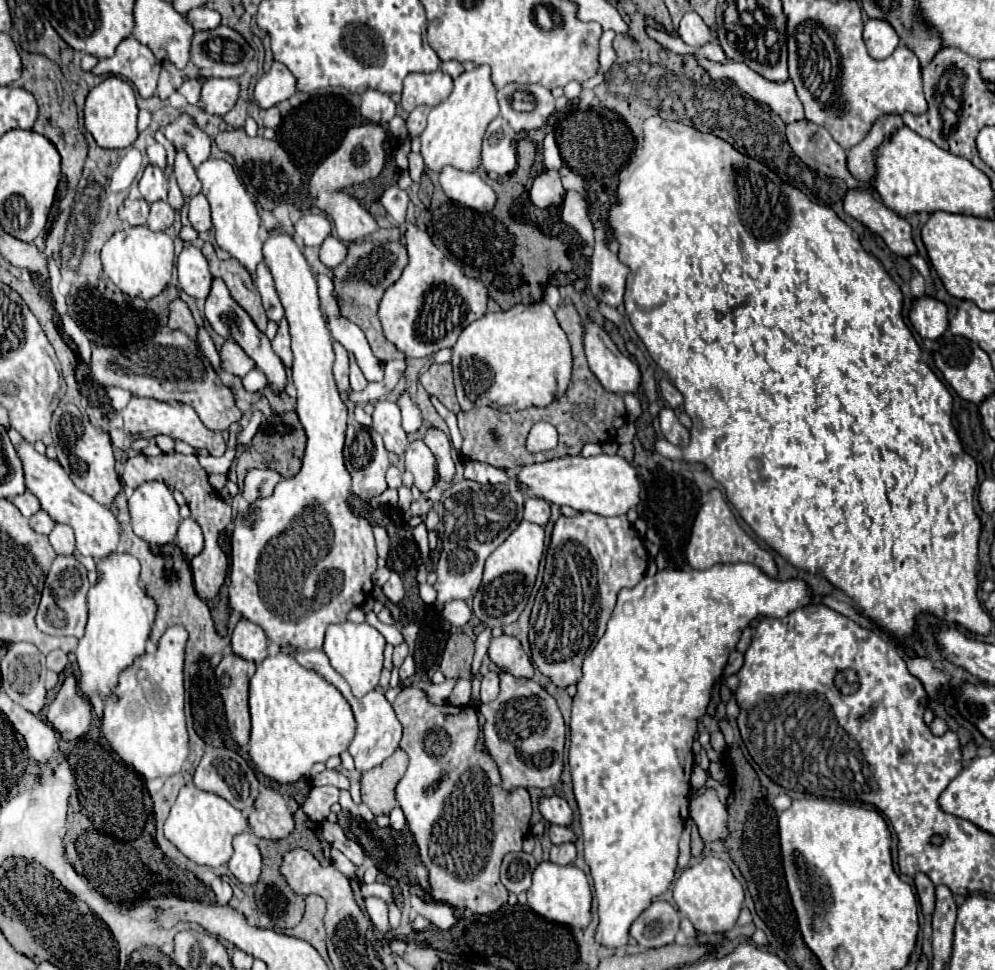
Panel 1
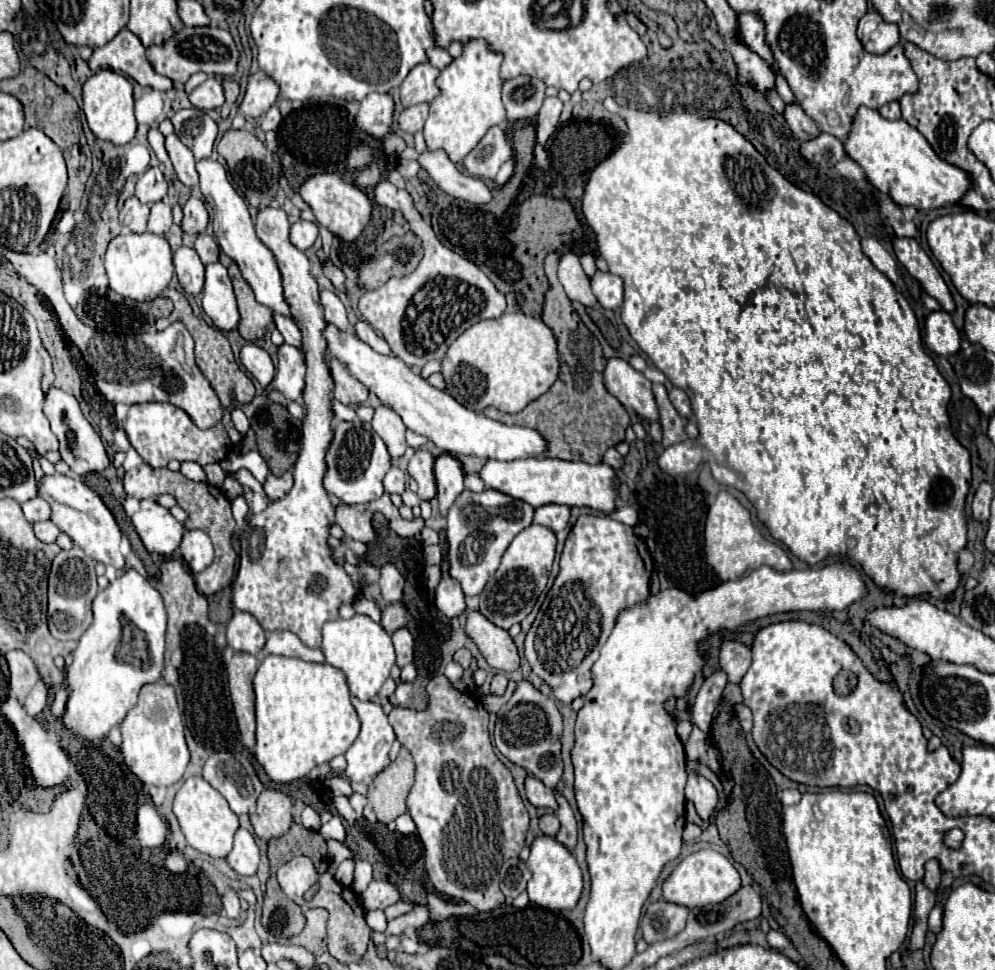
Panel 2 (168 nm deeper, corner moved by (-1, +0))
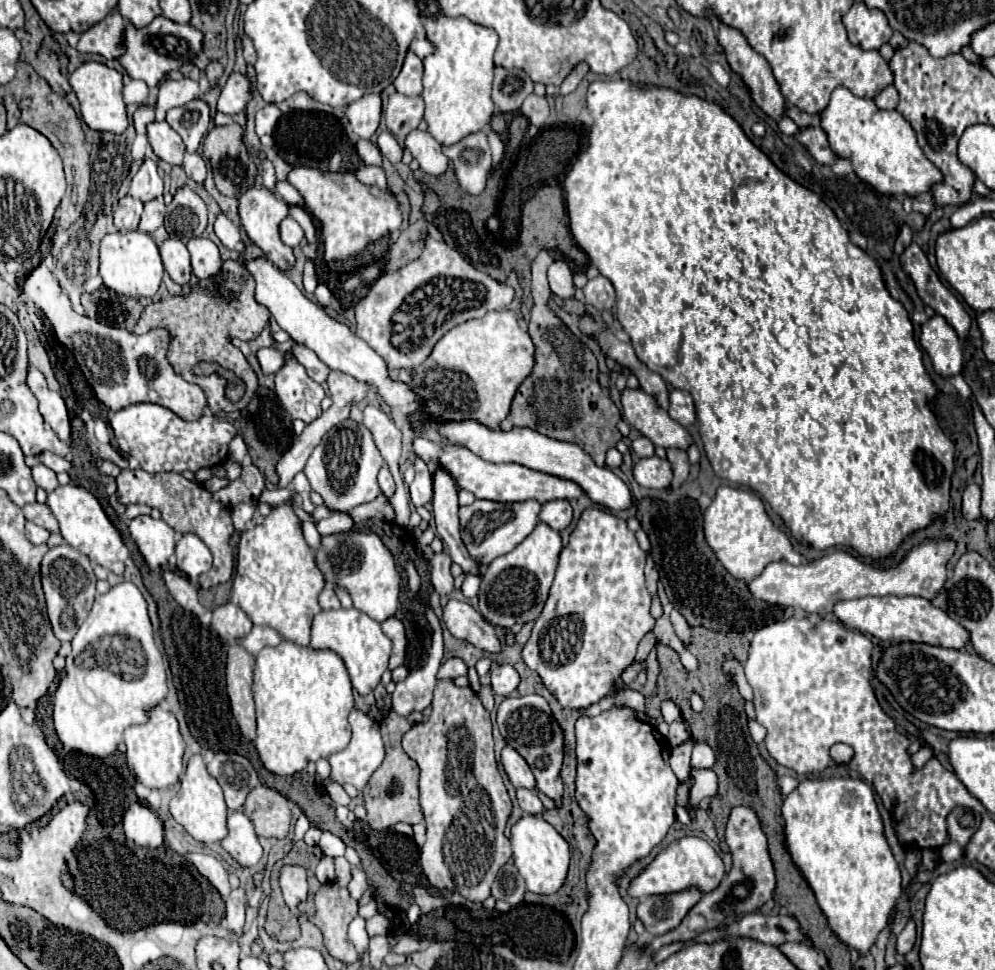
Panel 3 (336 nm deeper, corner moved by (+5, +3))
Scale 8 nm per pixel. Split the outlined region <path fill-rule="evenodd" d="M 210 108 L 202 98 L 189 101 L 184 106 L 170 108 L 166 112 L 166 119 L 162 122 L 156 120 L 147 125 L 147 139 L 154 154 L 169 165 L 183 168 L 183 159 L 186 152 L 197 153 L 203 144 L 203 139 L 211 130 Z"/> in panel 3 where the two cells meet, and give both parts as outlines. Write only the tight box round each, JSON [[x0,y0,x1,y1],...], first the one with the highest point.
[[165,98,211,153],[147,120,187,168]]

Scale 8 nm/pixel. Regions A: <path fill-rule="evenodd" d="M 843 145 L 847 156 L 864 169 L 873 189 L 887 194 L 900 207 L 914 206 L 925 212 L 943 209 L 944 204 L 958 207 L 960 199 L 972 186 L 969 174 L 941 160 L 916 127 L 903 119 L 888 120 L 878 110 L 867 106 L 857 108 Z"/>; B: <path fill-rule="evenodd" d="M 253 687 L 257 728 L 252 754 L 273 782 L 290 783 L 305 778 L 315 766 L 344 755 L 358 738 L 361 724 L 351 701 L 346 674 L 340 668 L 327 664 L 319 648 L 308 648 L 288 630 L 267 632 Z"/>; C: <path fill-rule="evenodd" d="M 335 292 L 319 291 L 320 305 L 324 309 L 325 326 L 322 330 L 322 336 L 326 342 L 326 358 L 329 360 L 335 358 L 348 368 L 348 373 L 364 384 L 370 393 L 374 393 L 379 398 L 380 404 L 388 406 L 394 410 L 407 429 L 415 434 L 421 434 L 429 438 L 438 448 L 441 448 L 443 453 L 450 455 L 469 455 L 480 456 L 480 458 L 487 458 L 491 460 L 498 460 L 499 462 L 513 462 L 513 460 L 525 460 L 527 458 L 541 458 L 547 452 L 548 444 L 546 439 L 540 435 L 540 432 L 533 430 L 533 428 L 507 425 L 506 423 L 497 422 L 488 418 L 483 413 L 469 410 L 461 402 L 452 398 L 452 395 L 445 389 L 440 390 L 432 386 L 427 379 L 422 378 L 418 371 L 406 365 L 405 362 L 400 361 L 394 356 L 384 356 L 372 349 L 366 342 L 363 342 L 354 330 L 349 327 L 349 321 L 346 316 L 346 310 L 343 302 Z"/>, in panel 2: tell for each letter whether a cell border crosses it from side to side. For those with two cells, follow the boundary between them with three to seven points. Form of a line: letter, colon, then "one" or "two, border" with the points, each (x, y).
A: one
B: two, border (262, 656), (273, 653), (300, 657), (308, 661), (324, 662)
C: two, border (325, 321), (330, 321), (341, 329), (350, 329)

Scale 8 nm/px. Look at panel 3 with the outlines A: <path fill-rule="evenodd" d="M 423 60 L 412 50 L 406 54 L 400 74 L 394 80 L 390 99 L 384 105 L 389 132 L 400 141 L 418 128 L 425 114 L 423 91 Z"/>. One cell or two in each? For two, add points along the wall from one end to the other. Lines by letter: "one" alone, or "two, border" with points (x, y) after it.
A: two, border (393, 91), (408, 96), (420, 96)

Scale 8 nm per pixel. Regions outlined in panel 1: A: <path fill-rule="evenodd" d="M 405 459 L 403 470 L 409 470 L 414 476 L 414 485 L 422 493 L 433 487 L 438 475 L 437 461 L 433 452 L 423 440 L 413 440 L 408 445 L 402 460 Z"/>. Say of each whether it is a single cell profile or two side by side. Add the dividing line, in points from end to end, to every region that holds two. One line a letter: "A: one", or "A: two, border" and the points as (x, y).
A: one

